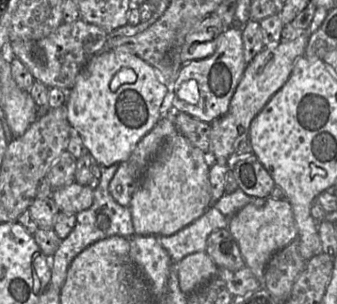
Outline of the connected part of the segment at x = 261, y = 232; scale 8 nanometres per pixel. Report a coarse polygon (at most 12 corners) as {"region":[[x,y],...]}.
{"region":[[255,200],[229,218],[262,287],[270,258],[298,237],[290,203]]}

